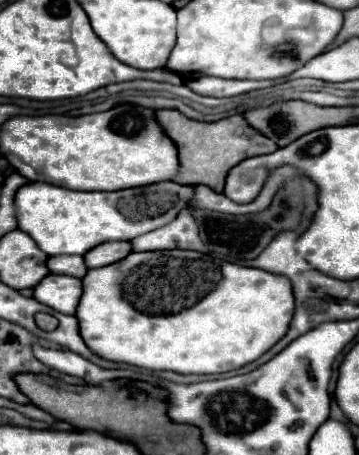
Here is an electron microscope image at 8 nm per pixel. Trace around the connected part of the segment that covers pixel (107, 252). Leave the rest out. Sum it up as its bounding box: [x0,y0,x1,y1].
[84,241,130,267]

